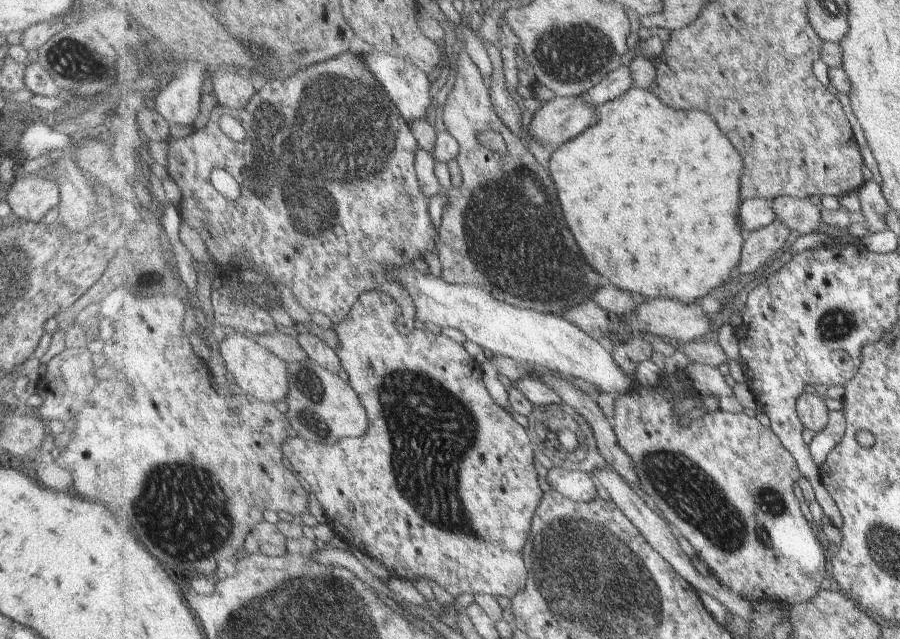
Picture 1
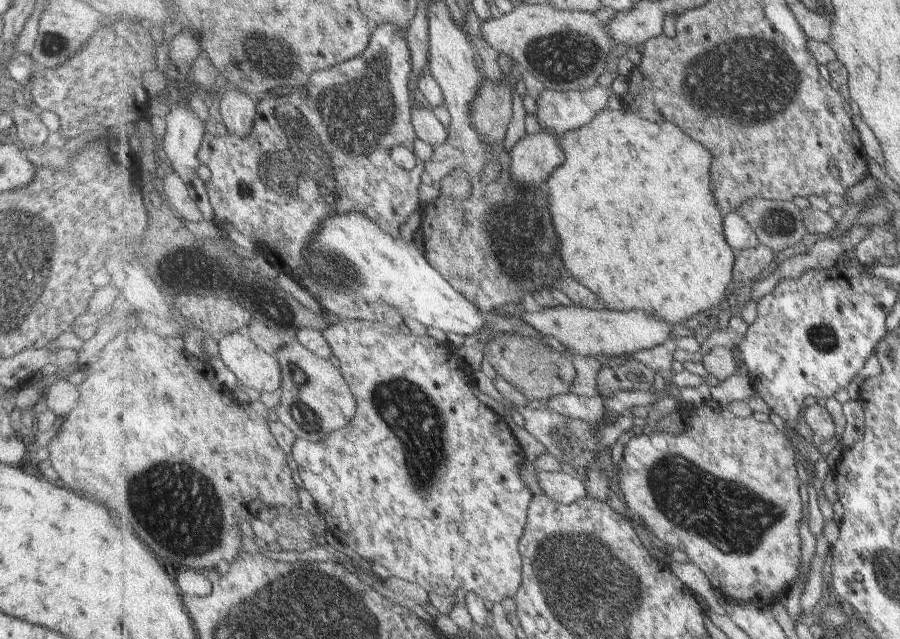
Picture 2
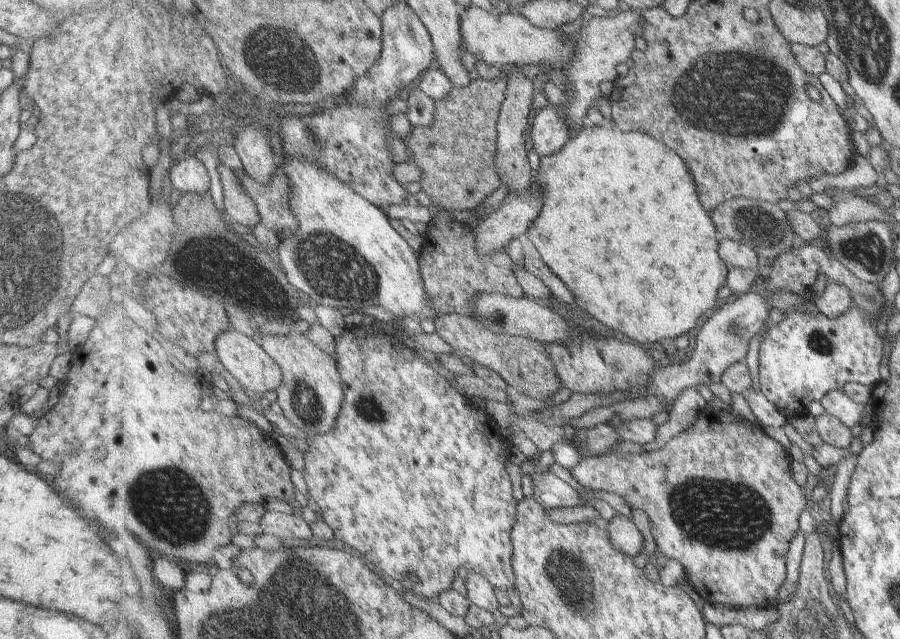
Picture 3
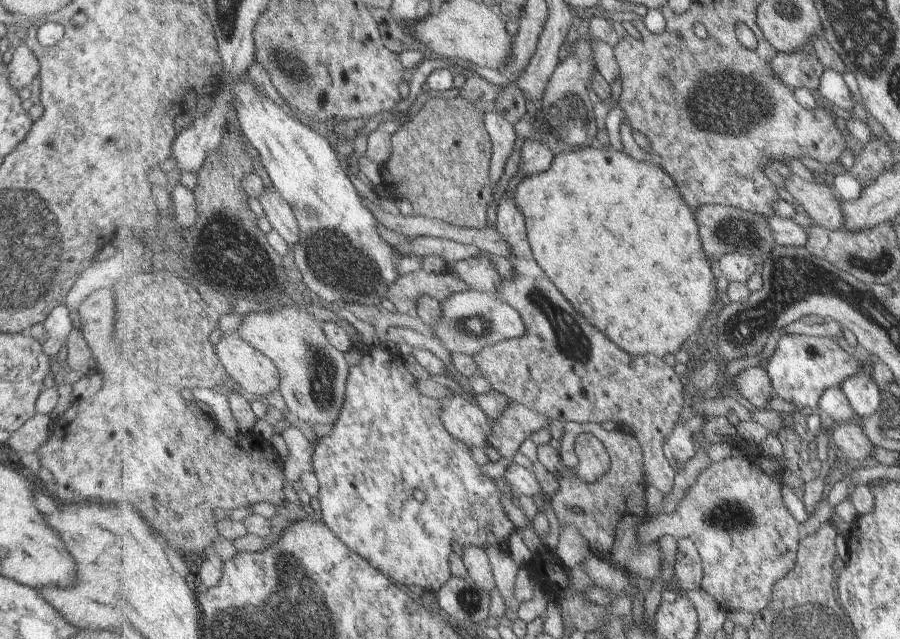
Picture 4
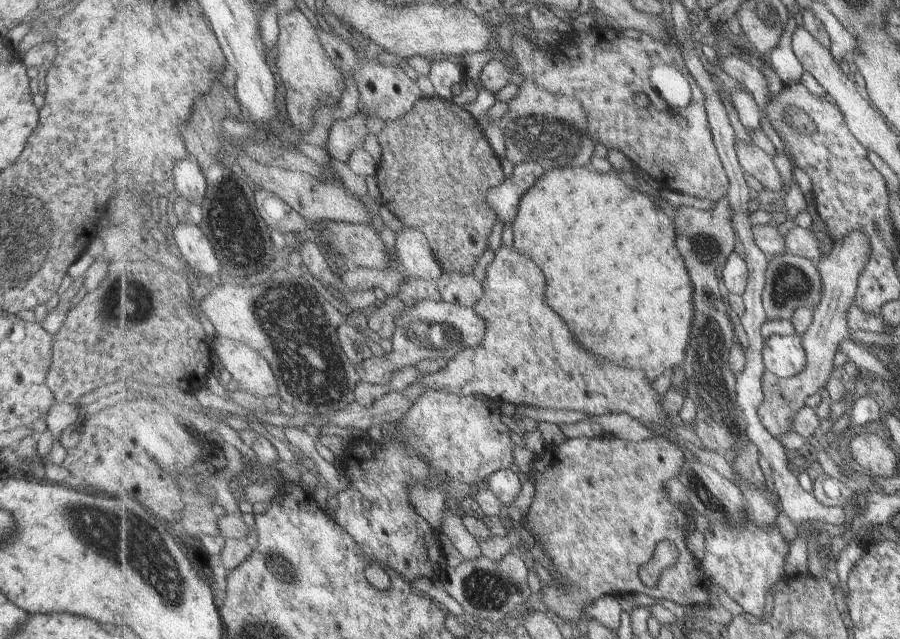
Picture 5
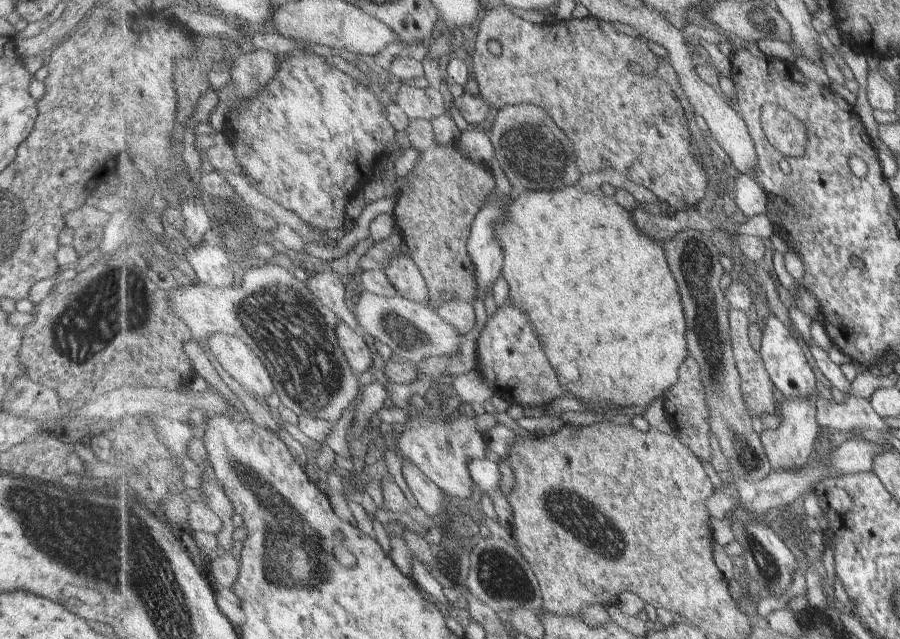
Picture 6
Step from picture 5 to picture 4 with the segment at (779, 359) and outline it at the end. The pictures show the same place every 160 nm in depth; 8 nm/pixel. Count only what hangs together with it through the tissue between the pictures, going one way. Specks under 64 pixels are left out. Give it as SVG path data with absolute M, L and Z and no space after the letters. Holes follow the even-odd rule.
M797 334L783 335L773 354L768 358L766 366L776 396L789 402L798 409L815 408L817 400L830 388L839 387L851 376L861 376L860 369L864 365L873 366L874 361L865 355L863 348L850 345L850 349L843 350L839 342L831 338L817 338Z

